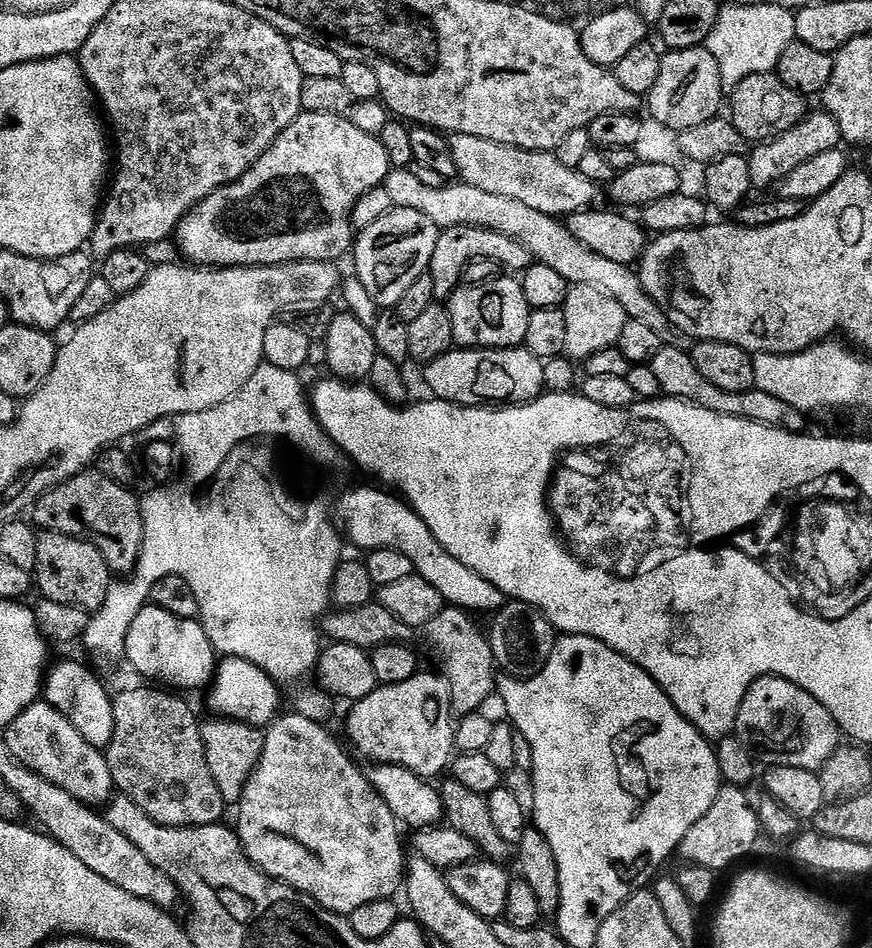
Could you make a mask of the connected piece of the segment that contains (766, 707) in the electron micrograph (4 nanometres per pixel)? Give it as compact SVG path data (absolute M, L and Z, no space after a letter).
M759 676L750 690L746 690L746 698L742 698L742 706L736 715L734 734L750 749L757 761L765 765L798 766L811 772L819 772L842 744L840 727L834 722L830 710L826 710L818 698L806 694L802 686L794 686L794 682L777 676Z

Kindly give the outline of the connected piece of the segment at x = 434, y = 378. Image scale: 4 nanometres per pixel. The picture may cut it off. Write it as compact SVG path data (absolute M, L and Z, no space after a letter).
M461 348L450 350L430 363L423 365L424 380L433 397L445 400L451 404L462 404L466 408L481 406L515 406L527 404L529 400L536 399L545 391L544 386L544 361L530 354L528 349L518 348Z

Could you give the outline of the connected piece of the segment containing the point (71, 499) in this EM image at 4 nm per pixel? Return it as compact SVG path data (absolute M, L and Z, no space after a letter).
M85 470L62 482L56 488L49 488L43 492L31 505L30 520L37 529L45 532L57 532L66 534L70 538L78 538L90 542L106 558L108 567L116 574L128 574L136 567L136 559L140 557L142 542L144 541L144 527L142 526L142 514L140 513L140 500L132 493L131 487L110 482L106 474L95 470Z

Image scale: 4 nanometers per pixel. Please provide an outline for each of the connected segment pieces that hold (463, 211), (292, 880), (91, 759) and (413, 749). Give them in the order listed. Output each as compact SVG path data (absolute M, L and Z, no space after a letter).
M411 167L392 168L382 187L386 194L390 194L393 206L418 210L418 214L426 214L426 218L430 218L430 222L434 222L441 230L454 226L478 226L506 234L506 238L514 238L514 242L526 246L535 263L551 266L557 274L562 274L562 278L568 280L569 285L591 286L593 290L602 290L602 294L614 298L614 302L626 310L628 319L642 322L649 330L654 330L661 345L682 349L689 347L689 337L678 330L678 326L671 324L667 312L650 298L650 294L646 294L639 275L629 265L610 262L610 258L602 258L602 254L586 250L586 246L582 246L582 242L578 242L578 238L574 238L557 217L542 214L531 206L517 202L515 198L489 194L487 190L478 190L478 186L463 182L448 182L443 188L426 186L414 178Z
M285 714L277 715L276 719L272 721L271 724L267 725L266 731L264 732L264 745L262 746L262 756L260 761L258 762L258 766L254 770L254 774L248 779L246 782L246 790L242 794L242 798L240 799L240 803L238 805L238 811L240 813L236 816L236 824L234 823L234 831L237 836L240 838L240 844L244 847L244 853L250 858L250 862L256 867L263 870L267 876L274 877L275 880L280 880L284 884L288 884L295 890L296 892L302 892L304 895L309 896L310 898L314 898L314 902L318 902L320 907L326 909L328 912L337 912L340 916L348 917L351 912L354 910L358 910L361 906L367 906L369 902L378 902L379 900L390 900L393 899L397 894L396 891L401 891L402 885L406 880L406 855L404 856L404 844L400 841L400 831L402 831L401 825L398 823L396 816L394 814L390 814L390 806L386 806L386 802L382 802L382 798L376 791L374 790L374 786L370 786L370 782L368 781L367 775L362 771L360 772L360 768L355 764L357 761L353 759L351 755L350 757L344 753L345 745L335 740L334 737L331 736L330 733L327 732L327 727L324 724L319 724L318 722L314 722L310 718L306 718L305 716L301 716L299 714L293 714L293 716L284 716Z
M37 702L22 710L14 722L3 733L2 738L10 746L10 754L22 762L34 774L46 778L46 782L54 782L54 786L62 786L66 794L78 798L78 802L89 806L104 806L114 795L114 785L107 755L101 749L90 746L58 710L50 705Z
M421 671L414 678L410 678L406 682L398 682L397 684L382 684L375 688L370 694L366 694L366 698L355 701L351 705L352 708L348 712L348 721L345 722L344 728L348 731L347 743L353 744L356 747L355 755L357 757L365 756L368 762L372 764L393 764L394 766L402 766L406 770L410 770L416 776L423 776L425 778L436 778L440 771L447 769L451 765L454 759L454 753L456 752L456 743L454 742L454 734L456 733L456 726L454 723L454 713L452 711L452 695L450 694L450 688L448 681L444 679L443 675L435 674L431 676L430 673Z

